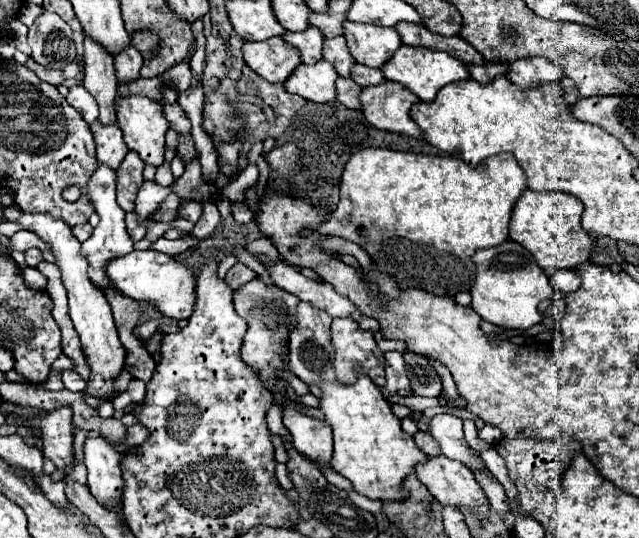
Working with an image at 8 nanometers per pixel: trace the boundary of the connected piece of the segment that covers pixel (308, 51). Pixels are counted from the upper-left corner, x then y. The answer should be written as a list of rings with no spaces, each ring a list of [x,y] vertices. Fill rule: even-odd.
[[[308,27],[302,33],[290,33],[286,31],[282,35],[284,41],[288,41],[290,45],[294,45],[296,49],[300,49],[302,53],[302,61],[306,65],[318,63],[322,59],[322,43],[324,43],[324,35],[322,31],[318,31],[318,27]]]

